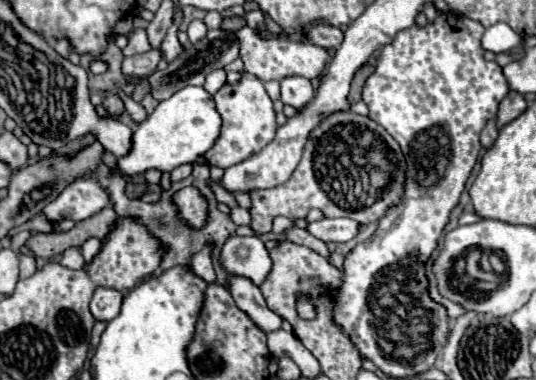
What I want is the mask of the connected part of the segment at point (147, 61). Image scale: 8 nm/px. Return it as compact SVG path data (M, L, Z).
M150 49L142 55L126 57L122 63L122 69L124 69L126 77L148 77L150 73L156 71L156 65L160 59L162 59L160 49Z

